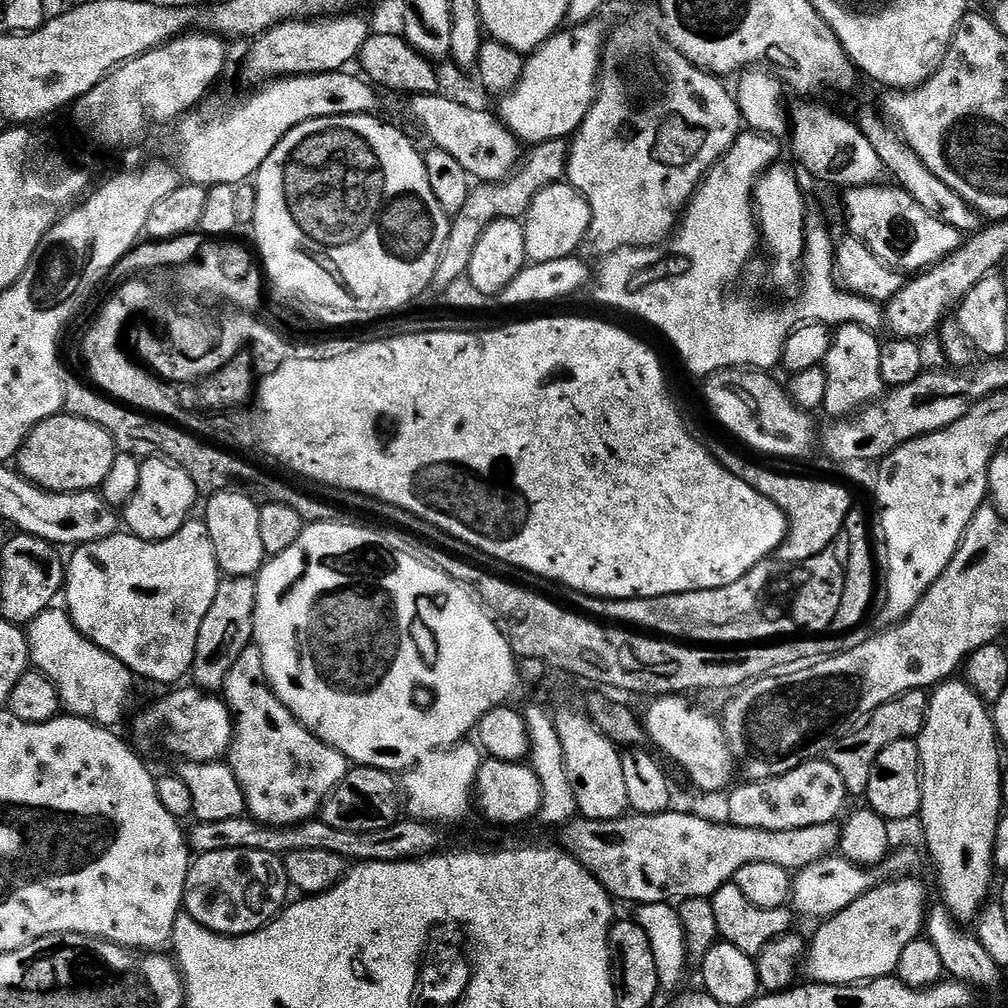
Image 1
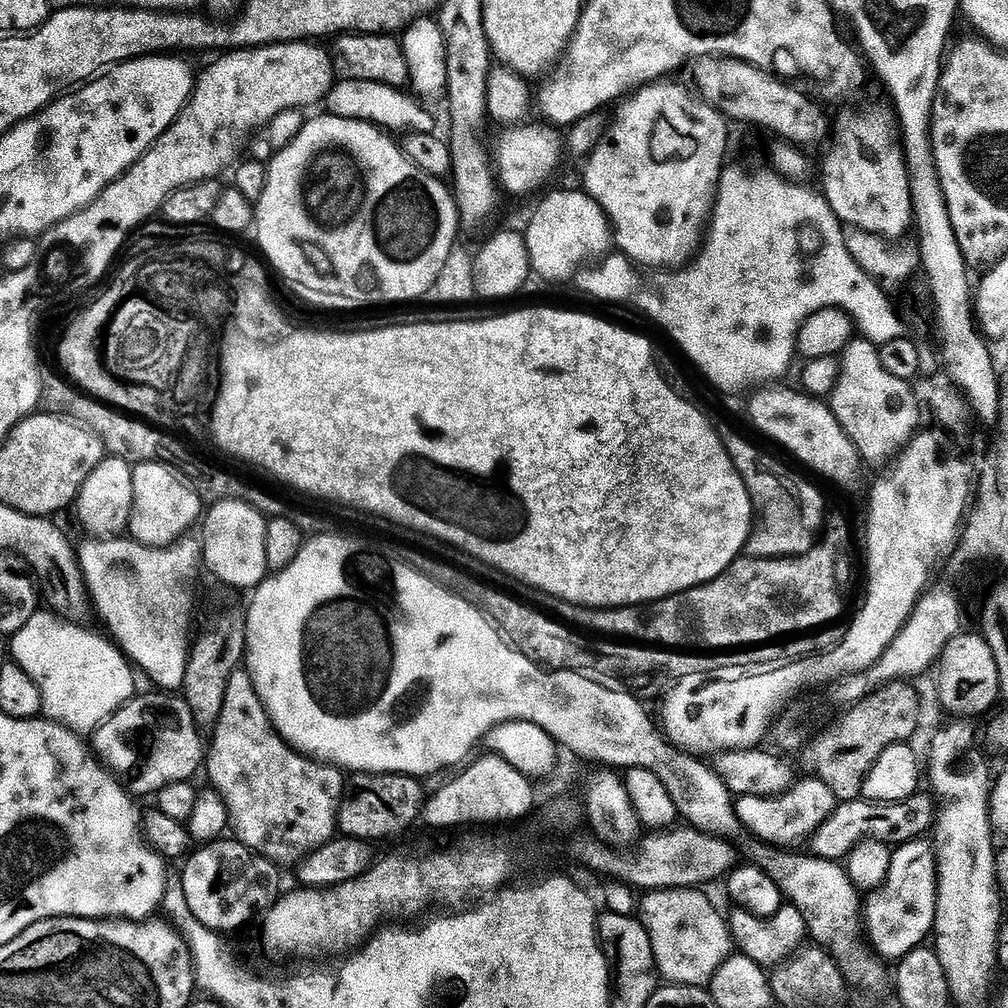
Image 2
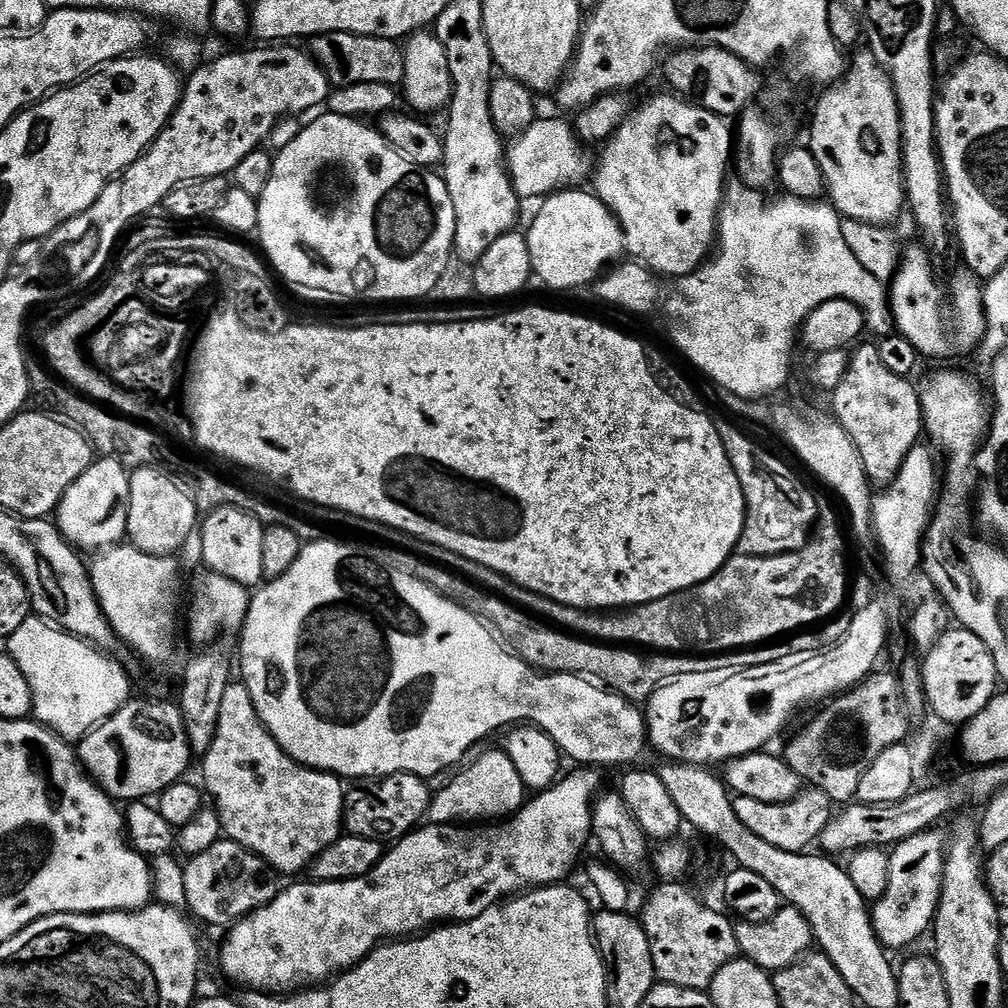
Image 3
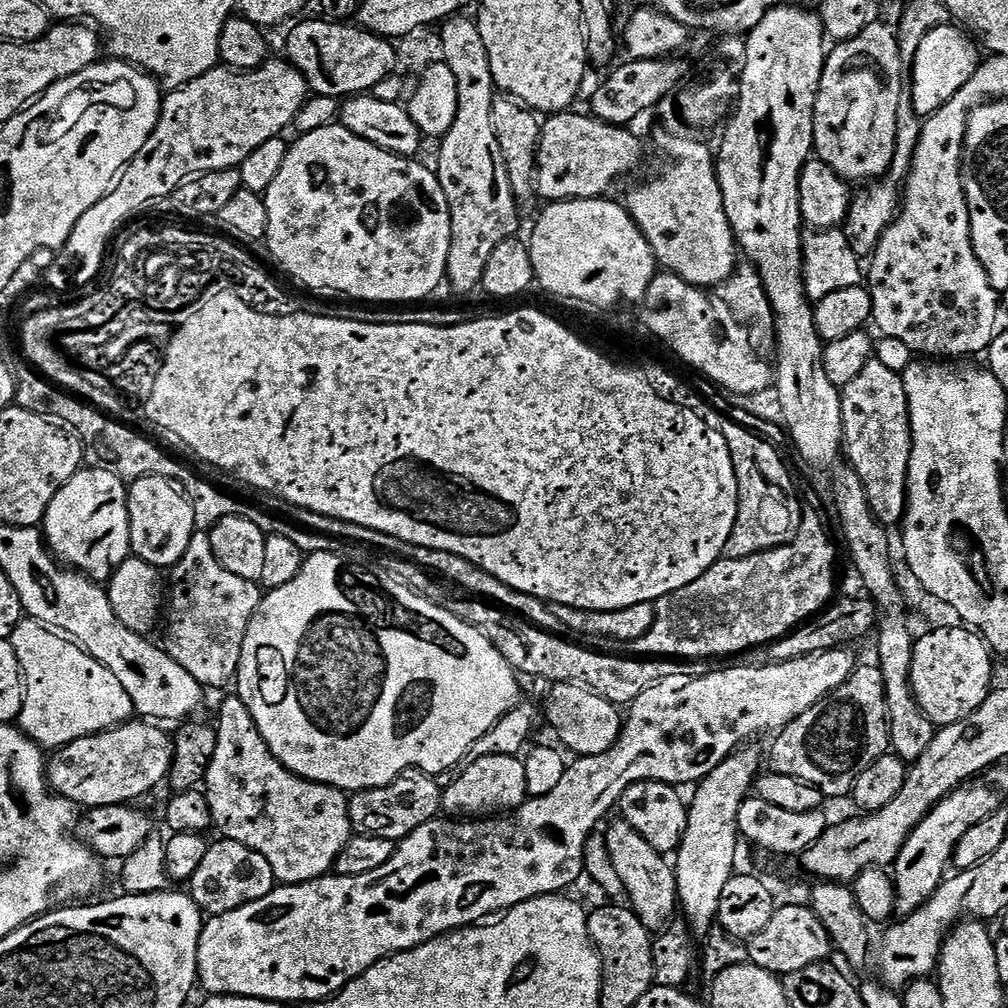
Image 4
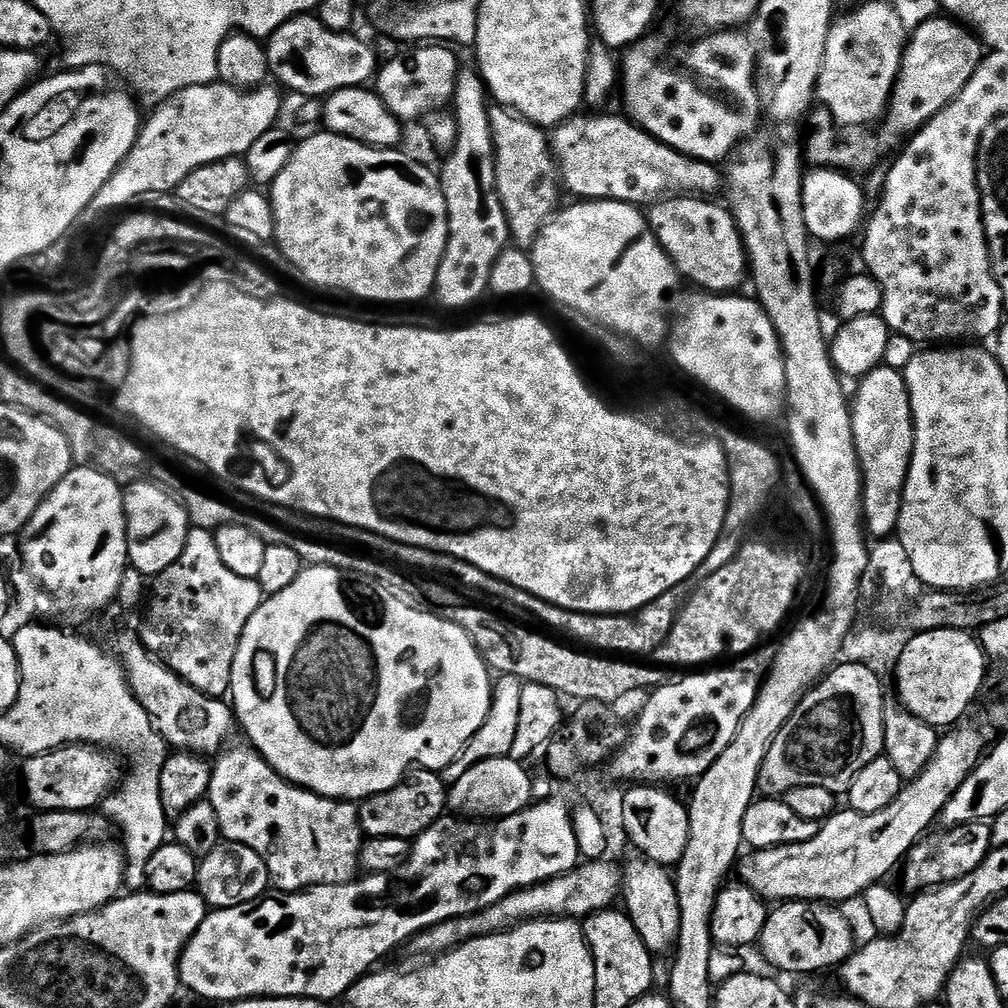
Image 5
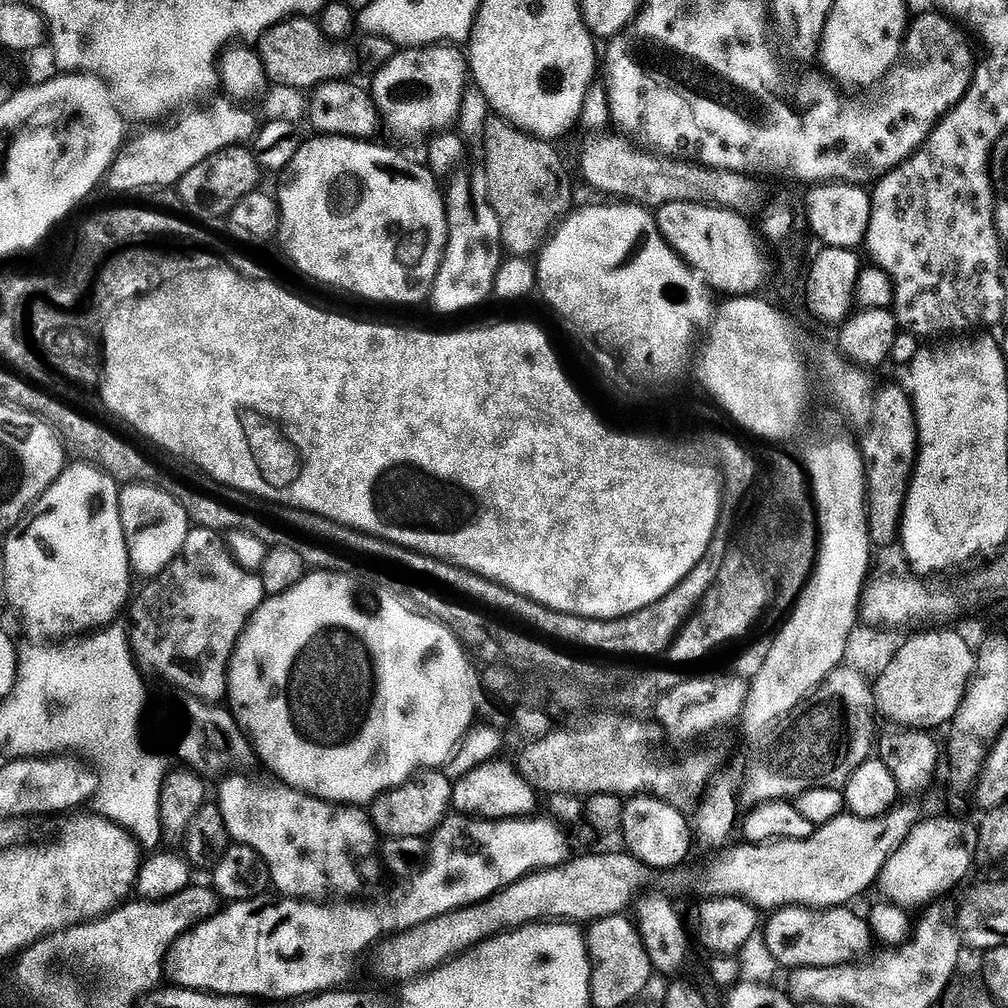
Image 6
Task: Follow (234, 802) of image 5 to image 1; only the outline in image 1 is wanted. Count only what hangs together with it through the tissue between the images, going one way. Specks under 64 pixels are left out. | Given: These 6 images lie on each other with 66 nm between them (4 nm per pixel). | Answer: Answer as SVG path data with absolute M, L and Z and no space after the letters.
M255 646L242 650L238 662L234 662L230 674L226 674L222 699L232 713L234 725L232 745L228 748L226 763L240 783L240 789L244 791L247 815L259 824L276 828L306 823L310 819L309 814L319 813L324 799L346 778L350 770L349 757L341 749L323 744L275 696L264 673L262 654Z

